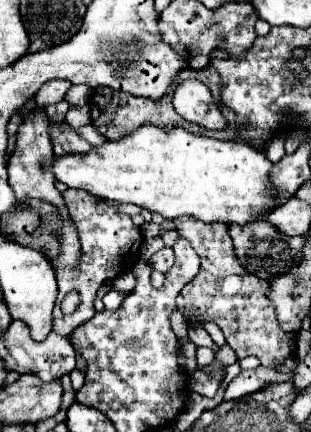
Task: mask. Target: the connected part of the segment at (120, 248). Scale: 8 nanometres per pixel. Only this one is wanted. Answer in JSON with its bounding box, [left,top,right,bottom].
[53,188,143,336]

